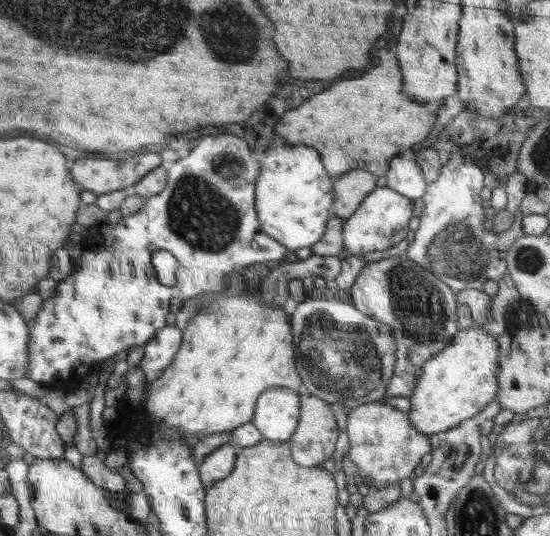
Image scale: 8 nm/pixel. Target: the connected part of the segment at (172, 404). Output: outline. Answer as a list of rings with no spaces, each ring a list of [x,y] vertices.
[[[241,294],[221,299],[202,307],[189,321],[183,332],[179,351],[171,365],[146,387],[145,410],[155,423],[167,423],[169,428],[179,428],[185,436],[204,438],[212,434],[231,432],[252,422],[257,399],[263,391],[284,387],[301,393],[303,383],[296,370],[296,353],[289,314],[285,309],[269,308],[257,302],[257,294]]]

